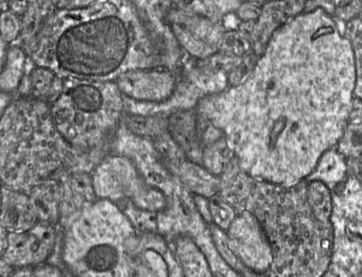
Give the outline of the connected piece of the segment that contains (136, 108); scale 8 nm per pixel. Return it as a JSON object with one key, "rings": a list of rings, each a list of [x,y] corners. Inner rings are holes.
{"rings":[[[183,52],[183,66],[177,76],[177,82],[172,95],[163,101],[139,100],[122,93],[123,115],[156,115],[172,113],[178,110],[195,109],[198,101],[210,94],[223,92],[229,87],[228,73],[224,70],[202,70],[197,65],[196,58]]]}

